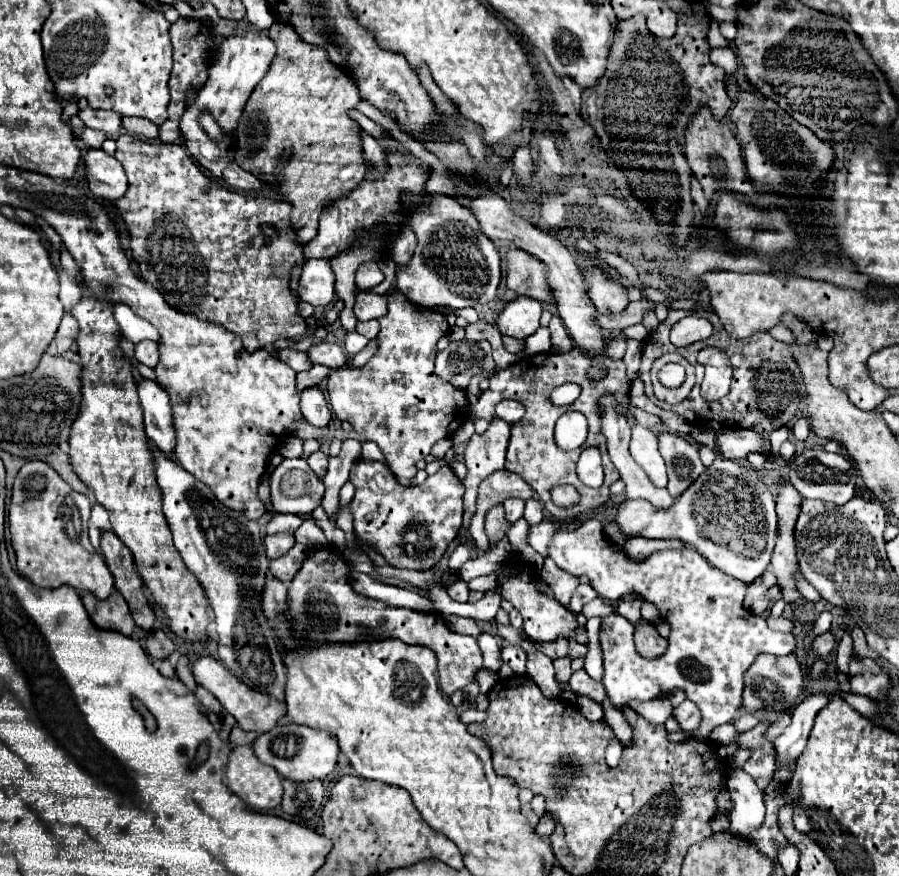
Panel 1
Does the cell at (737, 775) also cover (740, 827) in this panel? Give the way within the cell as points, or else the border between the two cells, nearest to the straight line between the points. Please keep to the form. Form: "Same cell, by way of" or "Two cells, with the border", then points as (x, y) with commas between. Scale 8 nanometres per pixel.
Same cell, by way of (752, 804)

